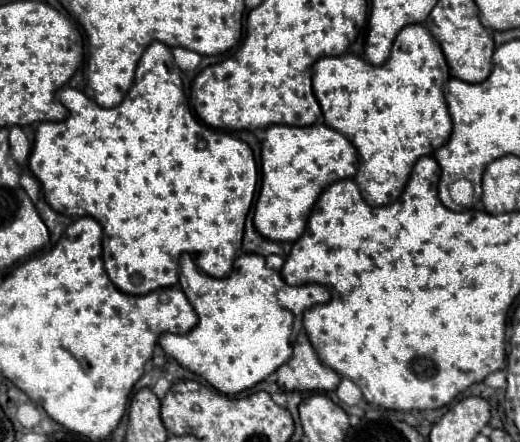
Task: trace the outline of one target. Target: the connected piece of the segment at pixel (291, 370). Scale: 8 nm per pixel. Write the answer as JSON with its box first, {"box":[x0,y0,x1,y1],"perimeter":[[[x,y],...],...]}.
{"box":[277,331,341,391],"perimeter":[[[305,331],[299,333],[293,345],[293,357],[277,369],[277,385],[283,391],[333,391],[341,375],[325,367]]]}

